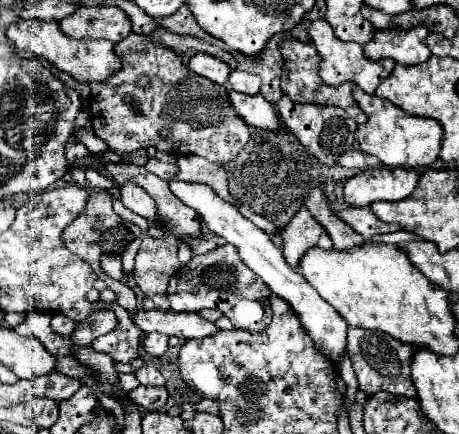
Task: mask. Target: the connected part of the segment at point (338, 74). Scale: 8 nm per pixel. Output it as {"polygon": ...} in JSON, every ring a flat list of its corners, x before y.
{"polygon":[[316,19,310,23,308,27,308,35,320,55,320,77,326,85,342,85,346,81,352,81,356,83,364,93,368,95,374,95,374,89,392,73,394,69,394,61,392,59,378,59,378,61,370,61,364,57,362,53,362,45,358,43,346,43,346,41,340,41,336,39,332,27,328,25,326,19]]}

